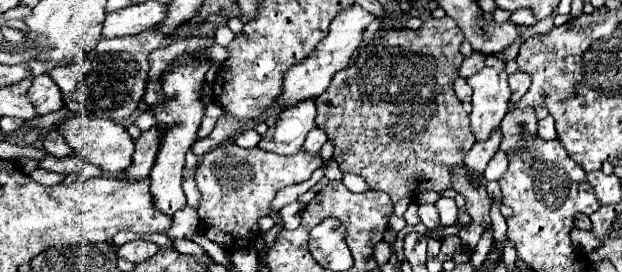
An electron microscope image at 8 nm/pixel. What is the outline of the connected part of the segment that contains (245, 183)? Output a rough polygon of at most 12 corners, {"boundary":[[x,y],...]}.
{"boundary":[[223,143],[195,171],[203,235],[229,251],[323,165]]}

